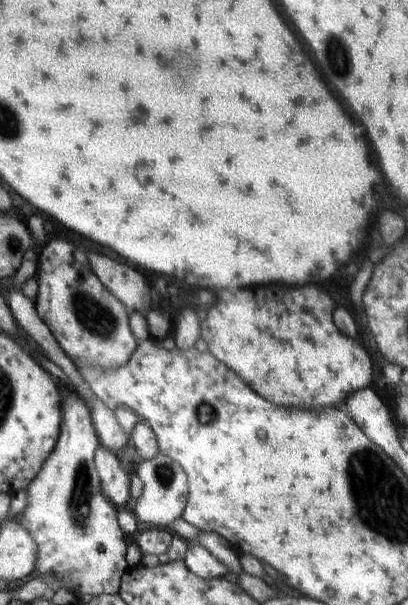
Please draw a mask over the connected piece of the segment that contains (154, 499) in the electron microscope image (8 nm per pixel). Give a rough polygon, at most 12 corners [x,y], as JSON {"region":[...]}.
{"region":[[160,454],[136,467],[136,517],[156,528],[180,519],[189,494],[180,463]]}

